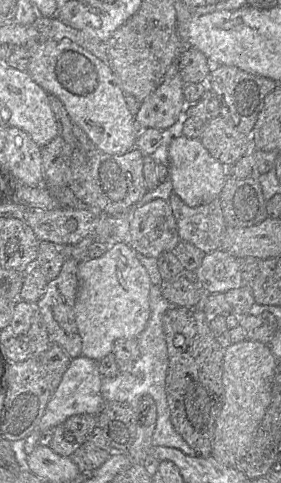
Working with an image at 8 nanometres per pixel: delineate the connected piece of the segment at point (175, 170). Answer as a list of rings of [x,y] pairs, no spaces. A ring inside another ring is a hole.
[[[184,135],[170,142],[167,165],[173,192],[190,207],[196,207],[218,198],[228,177],[226,166],[210,155],[199,138],[187,138]]]

